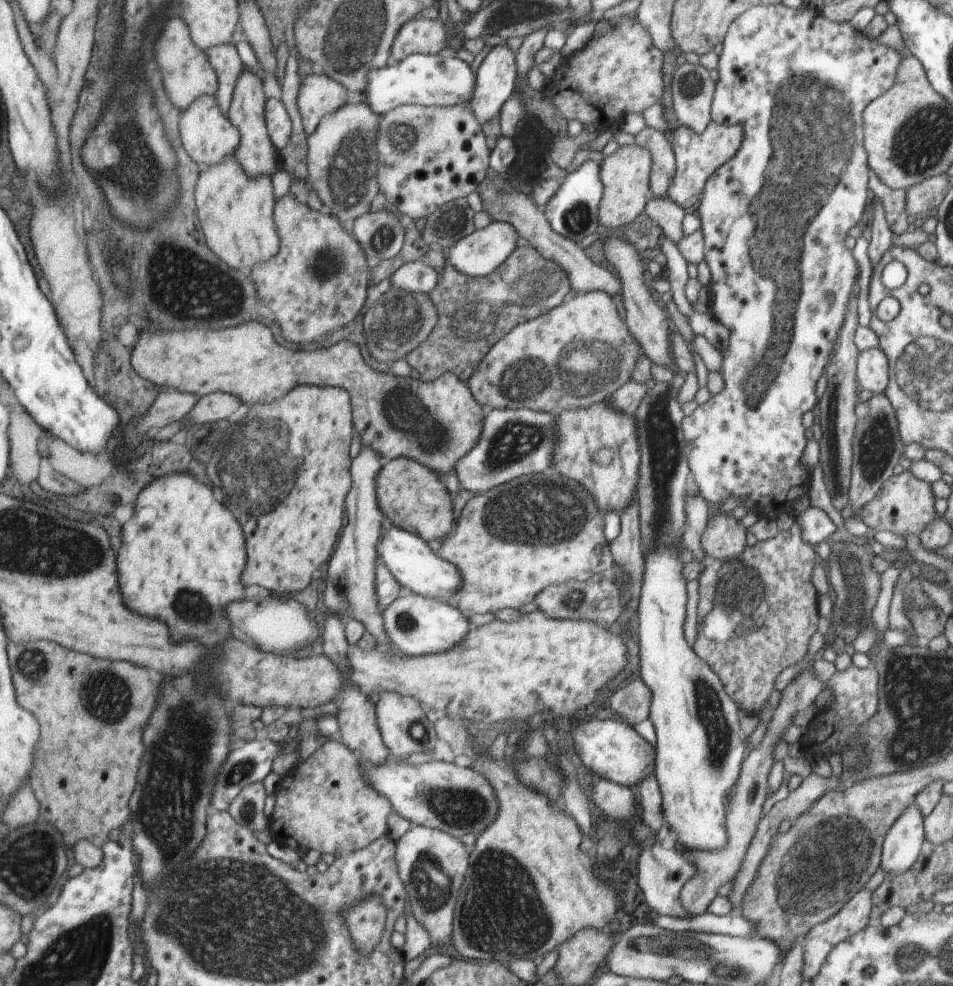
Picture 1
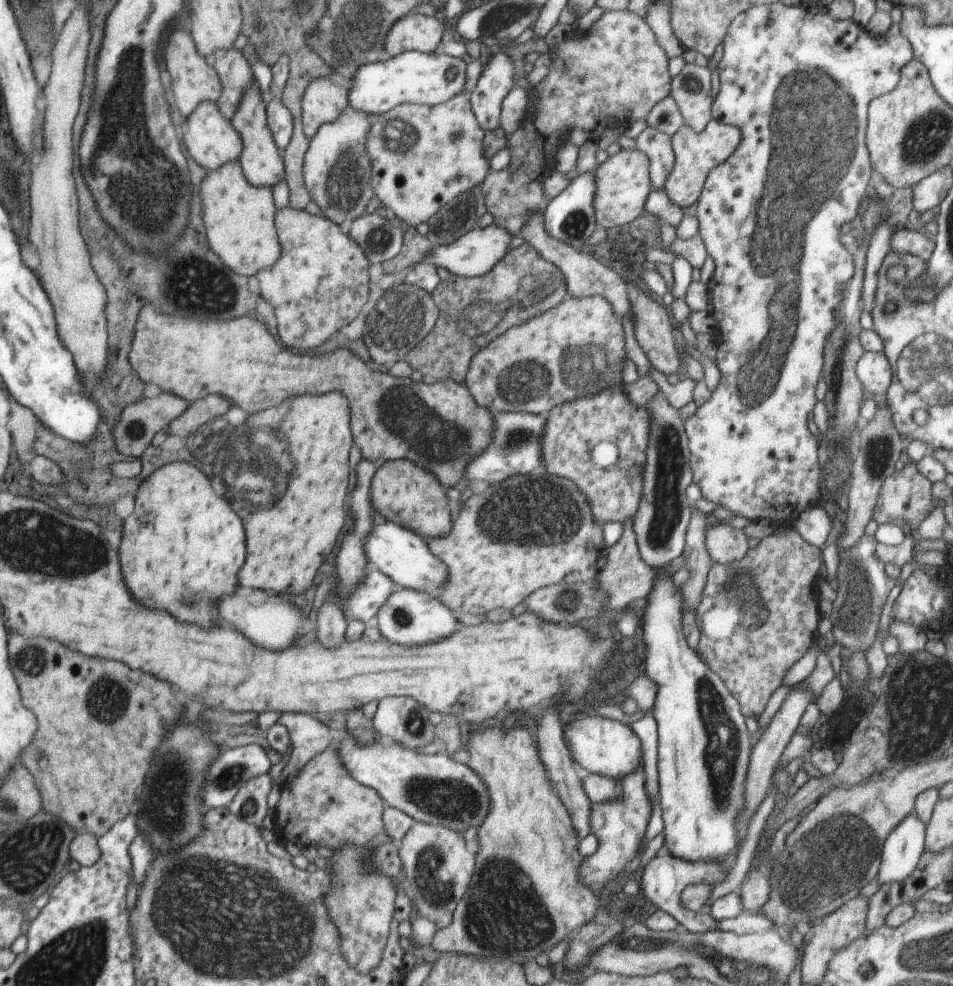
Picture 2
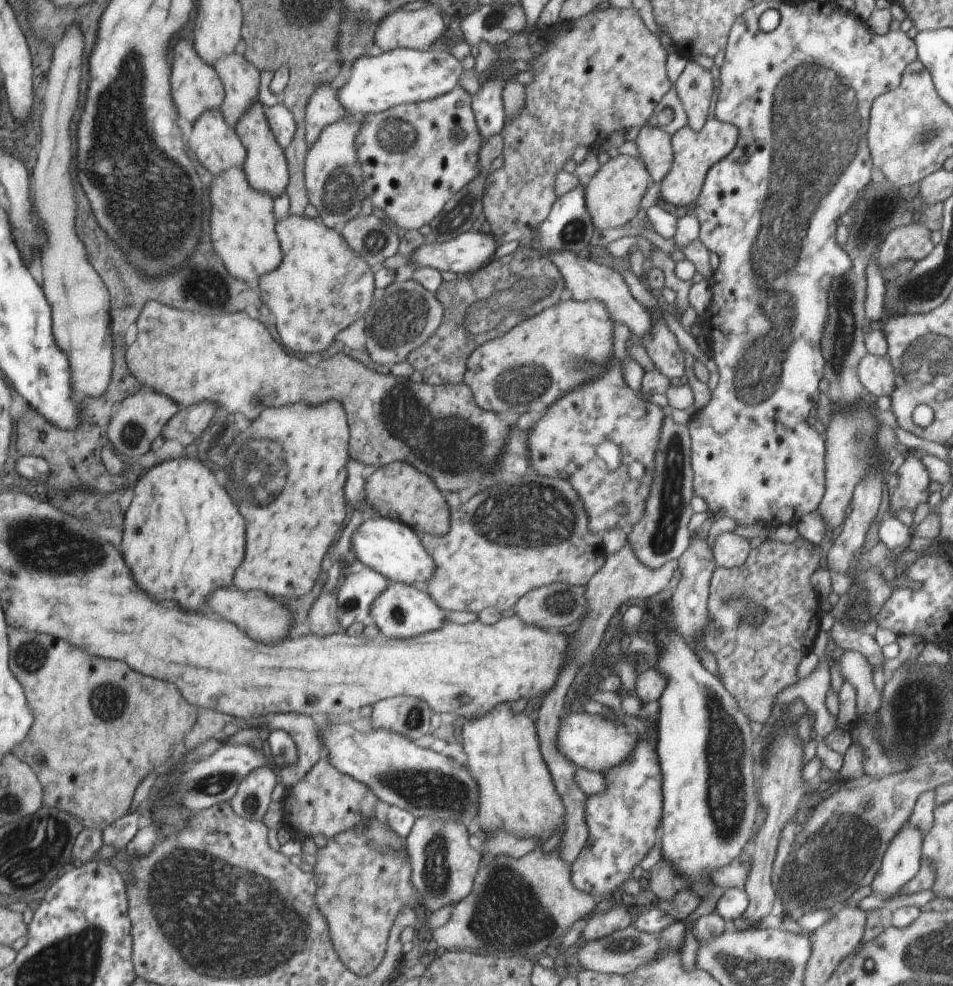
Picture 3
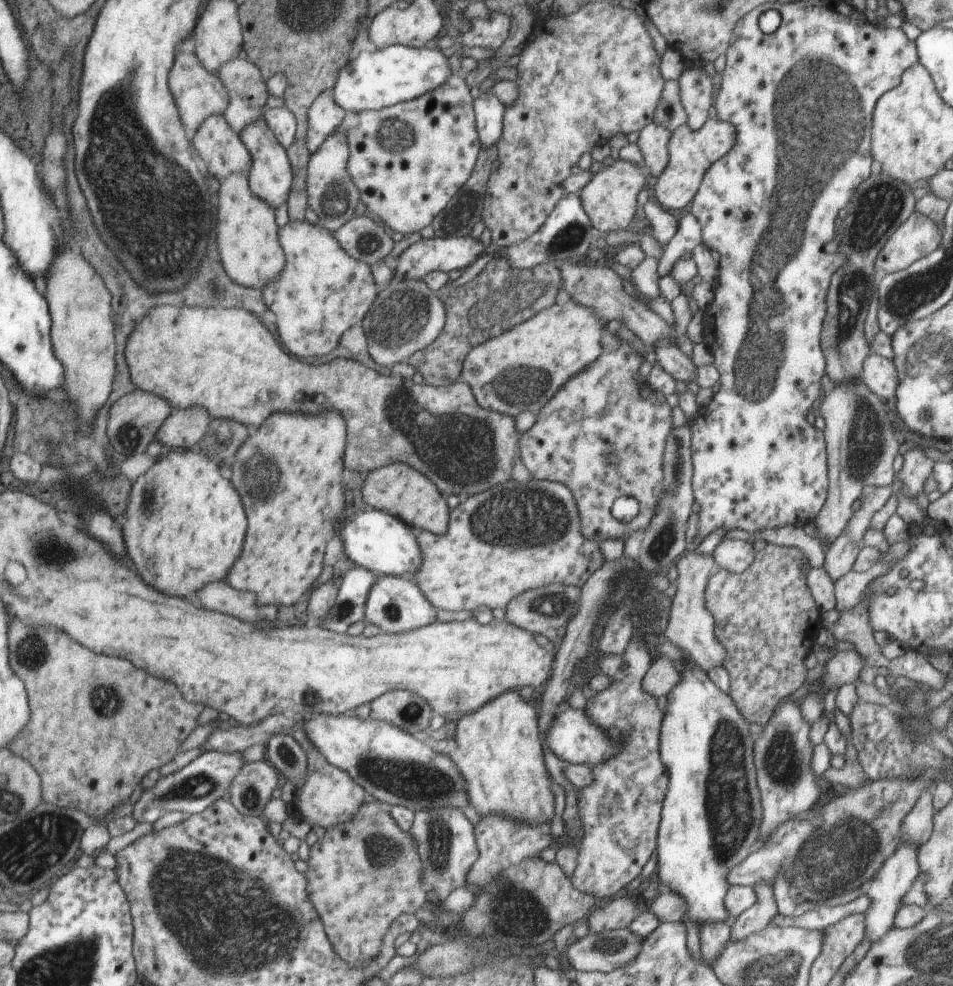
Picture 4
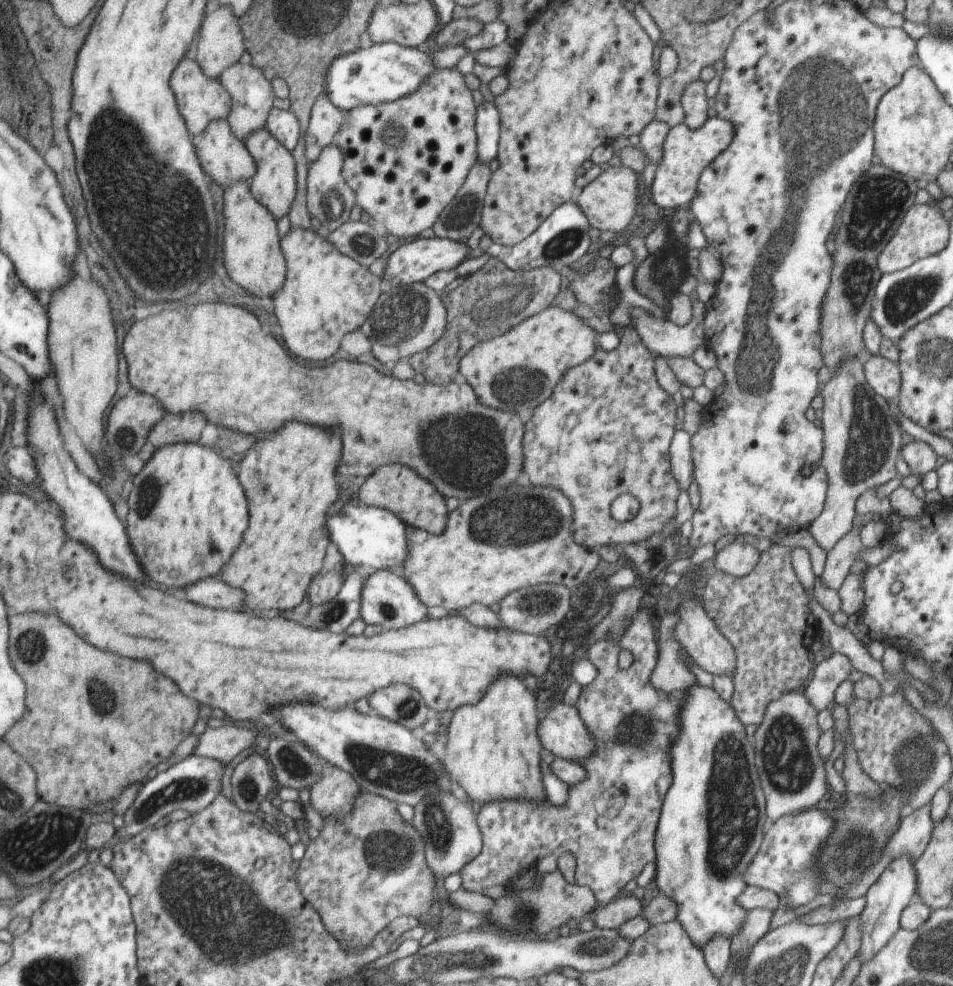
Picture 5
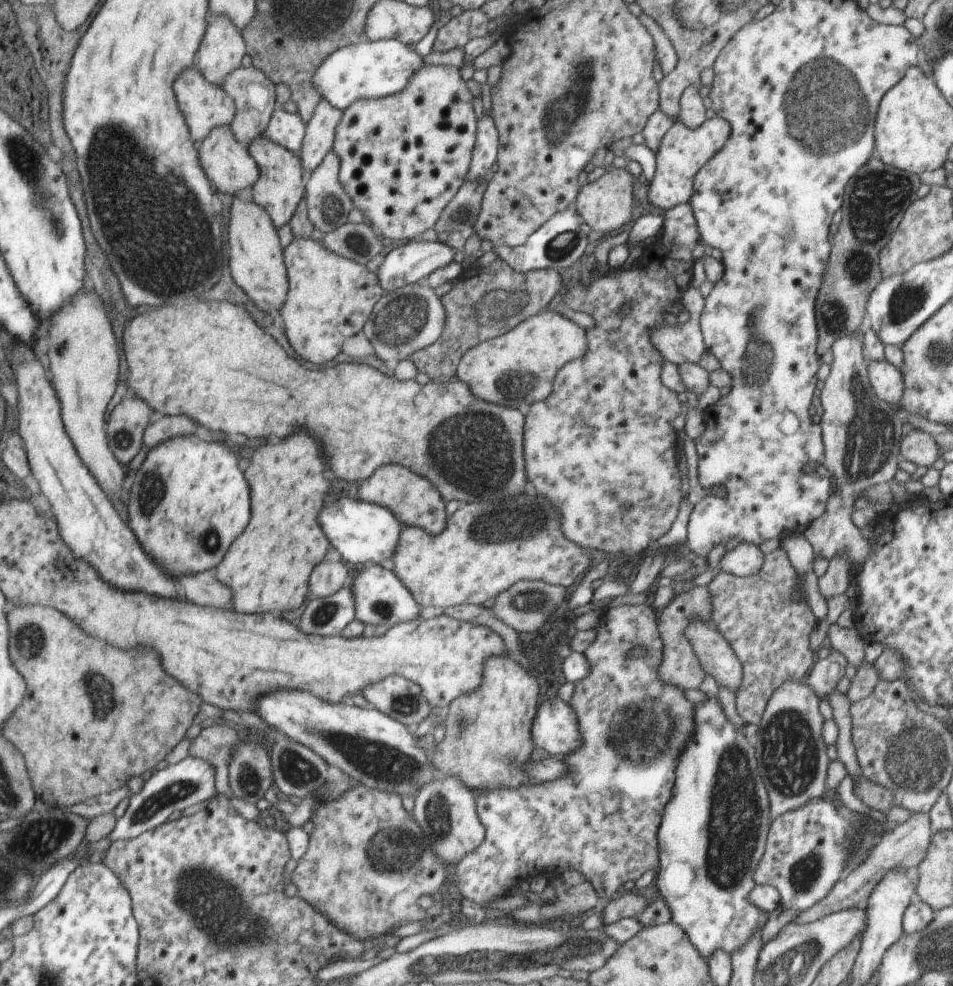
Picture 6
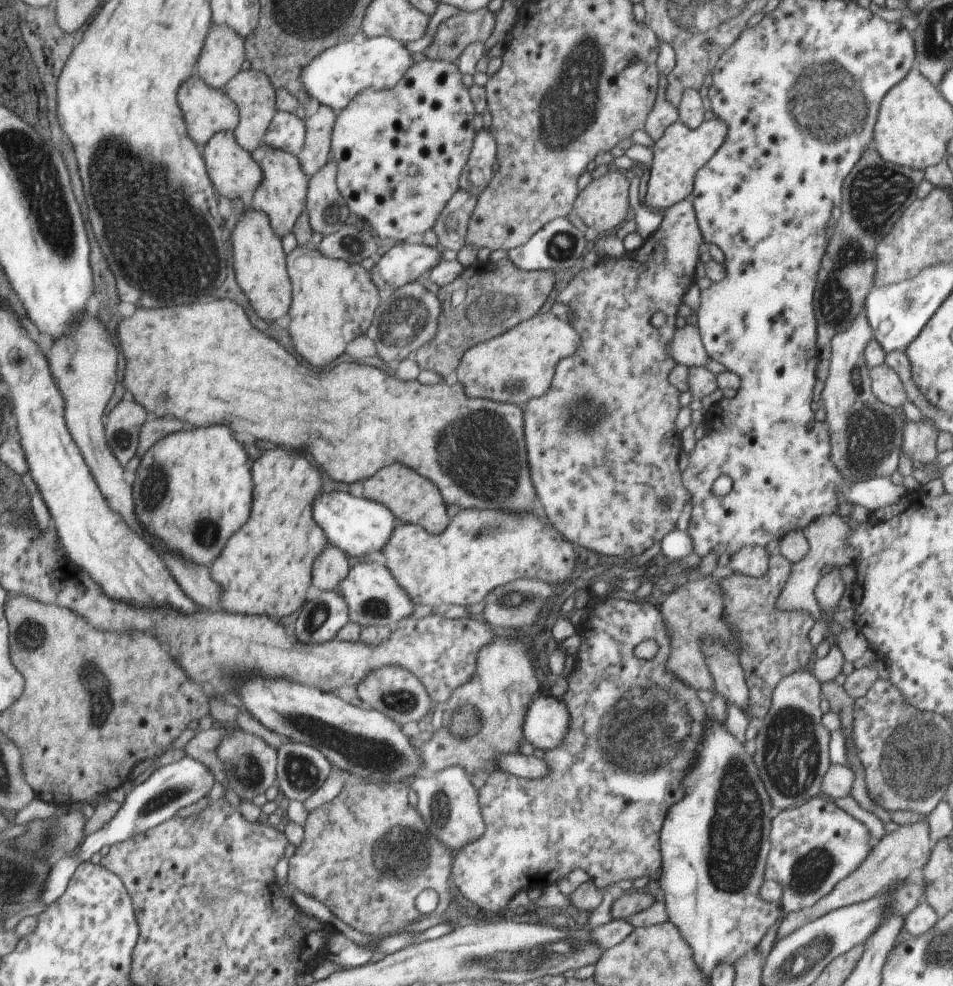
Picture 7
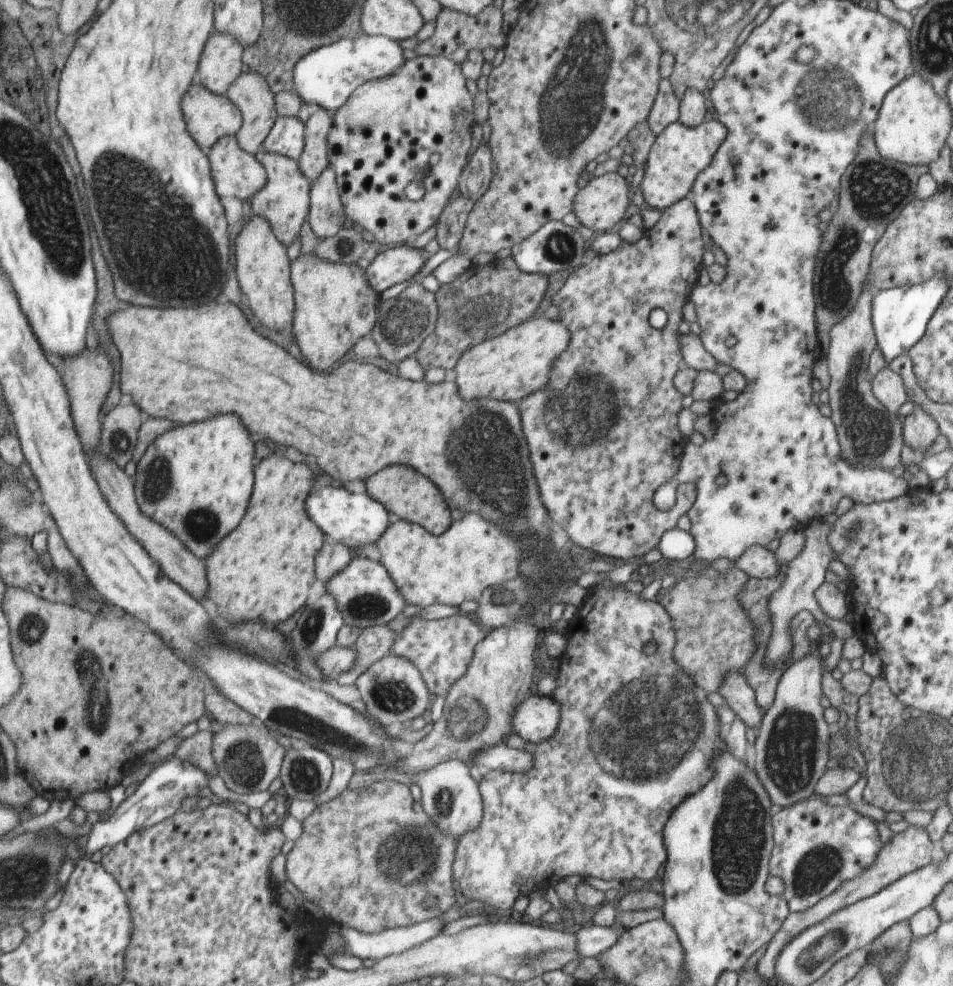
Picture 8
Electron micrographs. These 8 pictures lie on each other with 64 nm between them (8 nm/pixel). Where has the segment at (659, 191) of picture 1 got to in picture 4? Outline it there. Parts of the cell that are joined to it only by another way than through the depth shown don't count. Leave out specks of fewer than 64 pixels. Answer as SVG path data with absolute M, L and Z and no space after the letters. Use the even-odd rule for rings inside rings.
M654 122L645 126L638 132L637 145L644 157L644 164L650 170L652 180L662 176L664 168L670 162L670 152L668 152L668 141L671 132Z

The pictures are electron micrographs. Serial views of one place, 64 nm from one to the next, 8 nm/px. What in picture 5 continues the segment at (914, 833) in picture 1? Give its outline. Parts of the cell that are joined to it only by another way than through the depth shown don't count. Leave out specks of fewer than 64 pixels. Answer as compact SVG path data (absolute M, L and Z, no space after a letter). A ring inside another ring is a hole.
M909 855L899 857L882 872L880 879L868 890L865 908L860 914L862 942L860 963L868 965L901 930L902 912L917 898L917 873Z

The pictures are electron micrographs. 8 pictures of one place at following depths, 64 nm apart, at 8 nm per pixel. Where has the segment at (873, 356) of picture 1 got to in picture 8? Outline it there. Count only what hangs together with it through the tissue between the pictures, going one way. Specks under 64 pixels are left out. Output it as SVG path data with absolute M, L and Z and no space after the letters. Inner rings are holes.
M886 366L875 374L872 380L874 396L891 412L897 413L904 402L909 400L905 381L901 374Z

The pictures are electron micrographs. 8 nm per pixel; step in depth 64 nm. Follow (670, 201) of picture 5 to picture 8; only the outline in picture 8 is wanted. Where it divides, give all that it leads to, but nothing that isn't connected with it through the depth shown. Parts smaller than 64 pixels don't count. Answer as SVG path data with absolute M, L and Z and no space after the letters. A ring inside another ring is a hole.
M714 118L694 128L686 128L679 120L666 126L660 136L654 139L647 156L646 172L639 187L644 194L645 206L663 211L684 199L684 196L693 190L696 176L710 166L714 154L725 138L725 123Z

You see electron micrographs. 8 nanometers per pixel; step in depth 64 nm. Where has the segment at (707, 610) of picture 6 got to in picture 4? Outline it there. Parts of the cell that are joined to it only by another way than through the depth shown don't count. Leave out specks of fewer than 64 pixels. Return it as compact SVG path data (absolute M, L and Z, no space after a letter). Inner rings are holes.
M660 657L645 674L644 689L654 698L662 698L681 681L680 666L666 657Z

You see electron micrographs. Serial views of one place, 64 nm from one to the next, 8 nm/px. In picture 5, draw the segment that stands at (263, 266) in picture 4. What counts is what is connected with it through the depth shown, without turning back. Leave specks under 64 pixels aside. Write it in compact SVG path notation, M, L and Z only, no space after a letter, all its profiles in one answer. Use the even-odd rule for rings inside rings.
M250 181L236 182L226 189L223 210L228 216L226 228L226 260L232 278L260 298L269 301L285 288L289 276L289 260L283 249L283 236L278 232L277 216L265 203L260 202L251 189Z

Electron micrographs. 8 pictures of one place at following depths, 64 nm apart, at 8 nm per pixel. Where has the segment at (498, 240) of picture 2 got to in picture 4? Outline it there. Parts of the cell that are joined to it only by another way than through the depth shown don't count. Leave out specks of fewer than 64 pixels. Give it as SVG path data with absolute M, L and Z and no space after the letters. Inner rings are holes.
M466 236L466 238L438 238L422 239L413 243L398 256L398 265L395 268L393 280L421 280L432 271L450 272L450 270L466 270L486 252L491 246L485 246L480 238Z

